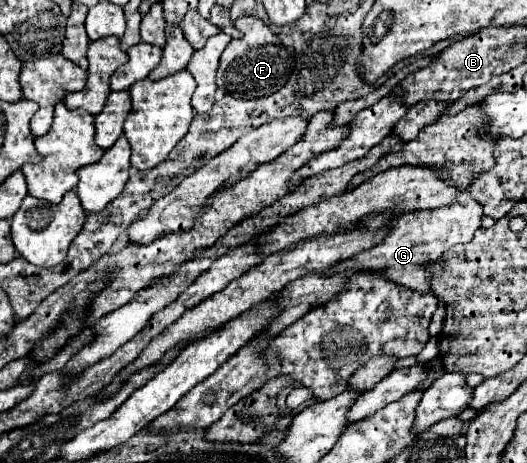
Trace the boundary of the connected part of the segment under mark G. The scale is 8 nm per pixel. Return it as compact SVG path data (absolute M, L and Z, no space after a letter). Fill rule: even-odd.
M460 193L448 207L438 209L424 209L424 211L412 211L406 215L400 215L398 219L392 219L390 233L368 251L362 251L360 255L354 255L352 259L340 261L324 275L338 275L344 271L380 271L388 281L394 281L396 285L402 285L406 289L418 291L422 295L432 293L430 271L424 267L426 263L434 263L448 247L458 243L468 243L474 237L474 231L482 225L482 205L470 197L468 193Z

